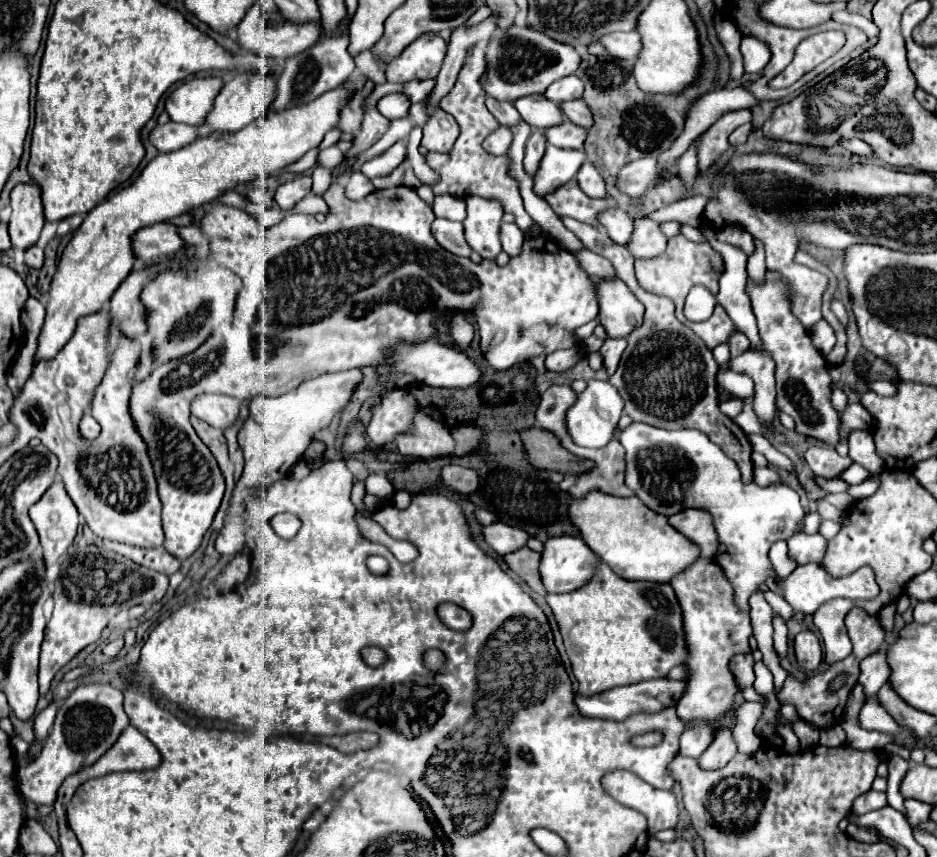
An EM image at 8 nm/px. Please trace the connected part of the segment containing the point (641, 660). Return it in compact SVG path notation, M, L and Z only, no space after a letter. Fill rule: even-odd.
M600 565L596 577L580 591L568 595L548 595L548 605L560 625L568 657L572 661L572 673L580 683L580 695L592 697L614 687L640 683L646 679L666 677L668 671L688 657L682 611L676 593L670 585L658 585L648 581L628 581L618 577L608 565Z

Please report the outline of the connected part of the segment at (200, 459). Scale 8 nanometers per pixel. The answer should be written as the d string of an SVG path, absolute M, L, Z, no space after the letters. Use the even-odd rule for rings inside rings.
M330 187L324 195L324 201L328 205L328 213L324 221L316 221L314 215L290 215L286 217L280 225L272 227L272 229L262 229L260 223L256 219L250 219L244 211L228 207L228 205L220 205L216 203L214 209L210 213L204 215L202 219L202 231L206 233L208 241L210 241L210 251L212 257L228 267L230 271L234 271L240 279L242 279L242 287L260 287L260 305L254 305L254 301L246 299L246 305L240 309L238 303L238 333L240 333L240 341L206 341L200 349L196 349L194 353L182 357L182 359L174 359L162 365L156 365L156 369L152 369L152 373L142 379L136 381L132 387L132 399L130 399L130 411L132 411L132 421L136 423L136 431L140 431L140 437L144 439L146 447L148 447L148 455L152 459L152 467L154 467L154 475L156 475L156 483L158 483L158 495L162 501L162 527L164 527L164 549L178 557L180 561L184 561L186 557L190 557L202 543L204 533L208 531L208 527L212 525L212 519L216 515L216 509L220 507L222 495L224 495L224 475L218 469L218 463L214 459L214 455L208 451L208 447L200 441L200 437L196 435L196 431L190 425L190 403L196 395L202 393L220 393L220 395L228 395L228 397L236 397L236 399L254 399L258 395L282 395L294 387L298 387L300 383L322 375L322 373L334 373L334 371L346 371L346 369L354 369L354 367L390 367L392 365L392 355L394 355L394 347L398 343L420 343L420 341L428 341L434 337L434 323L442 321L454 313L462 313L462 311L470 311L476 317L476 331L480 335L480 349L484 353L484 357L488 359L490 365L494 365L496 369L510 369L516 363L528 361L532 357L538 355L548 355L556 349L568 349L568 347L576 347L578 341L574 339L574 331L588 323L590 319L598 317L598 295L596 295L596 283L590 279L590 275L580 267L580 263L576 261L576 257L564 249L560 243L556 243L554 239L550 239L548 235L534 235L534 237L526 237L524 241L524 251L518 257L512 257L510 263L506 267L498 267L494 261L482 261L480 265L472 263L470 259L462 259L456 257L448 251L444 251L436 239L430 233L430 225L436 219L432 205L428 205L426 201L422 201L418 197L418 193L410 187L390 187L390 189L380 189L370 193L366 199L362 201L350 201L344 195L344 187Z

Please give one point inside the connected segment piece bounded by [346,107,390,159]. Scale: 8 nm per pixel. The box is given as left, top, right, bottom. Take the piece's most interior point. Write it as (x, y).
(374, 125)

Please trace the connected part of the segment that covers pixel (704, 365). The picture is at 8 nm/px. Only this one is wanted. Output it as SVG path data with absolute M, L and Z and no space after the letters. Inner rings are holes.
M564 219L566 229L570 229L586 249L606 257L614 267L618 277L628 285L628 289L640 299L646 307L644 323L628 335L628 347L620 359L616 373L610 377L610 383L620 391L626 401L624 411L642 423L650 423L662 429L700 429L708 433L714 443L724 447L724 453L738 463L744 483L754 481L754 465L752 465L752 445L746 433L730 421L718 403L718 389L716 389L716 373L718 363L712 357L712 351L704 347L704 341L686 325L682 325L674 317L674 303L668 297L658 297L644 291L634 277L634 259L626 247L614 243L604 229L588 227L574 219Z

